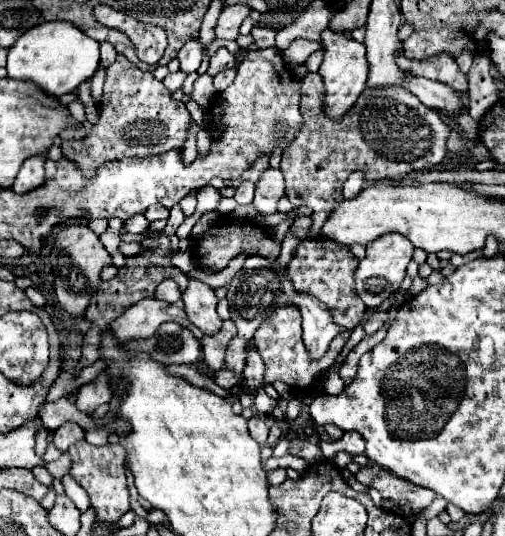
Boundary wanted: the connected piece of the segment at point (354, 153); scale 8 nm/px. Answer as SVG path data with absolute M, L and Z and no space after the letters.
M308 73L302 79L300 87L300 113L302 113L302 127L296 133L296 139L284 149L280 169L286 179L286 197L294 207L310 207L314 209L314 215L330 215L334 209L334 203L338 203L338 191L342 189L342 183L348 179L352 171L364 171L368 181L376 179L398 179L404 175L420 173L426 169L432 169L434 165L442 163L448 149L446 139L450 135L450 127L442 123L440 115L434 109L424 107L418 103L418 97L410 95L408 91L400 87L384 87L384 89L366 89L356 105L350 109L348 115L344 115L342 121L332 121L322 111L322 77L318 73Z

